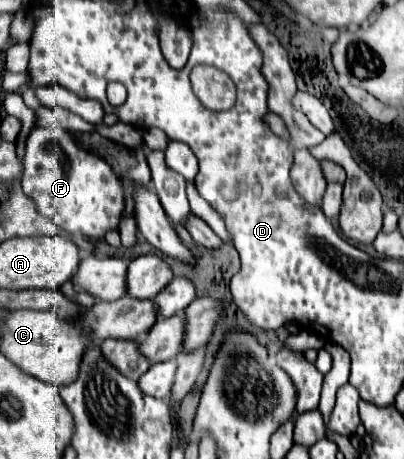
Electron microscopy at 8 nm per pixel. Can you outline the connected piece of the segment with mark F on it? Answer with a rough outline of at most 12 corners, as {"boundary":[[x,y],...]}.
{"boundary":[[66,129],[26,141],[24,193],[66,233],[102,239],[124,195]]}

